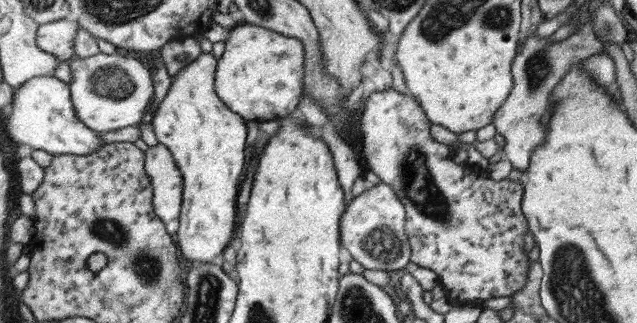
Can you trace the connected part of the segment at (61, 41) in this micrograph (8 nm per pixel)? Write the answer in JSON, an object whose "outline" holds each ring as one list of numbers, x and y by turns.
{"outline":[[67,19,41,24,35,31,35,44,39,50,52,54,57,61,73,56,73,43,77,24]]}

